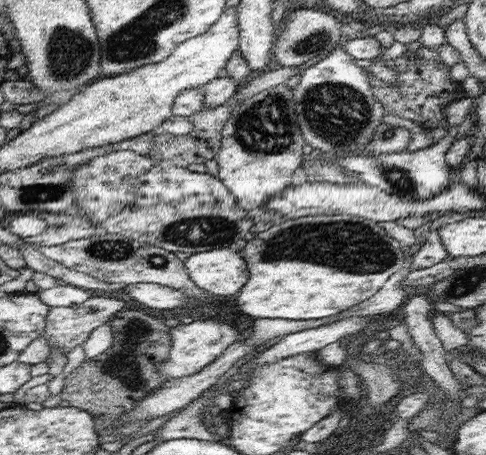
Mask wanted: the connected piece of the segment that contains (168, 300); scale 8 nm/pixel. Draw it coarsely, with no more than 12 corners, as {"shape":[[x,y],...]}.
{"shape":[[157,283],[122,287],[146,307],[165,311],[187,306],[188,296]]}

